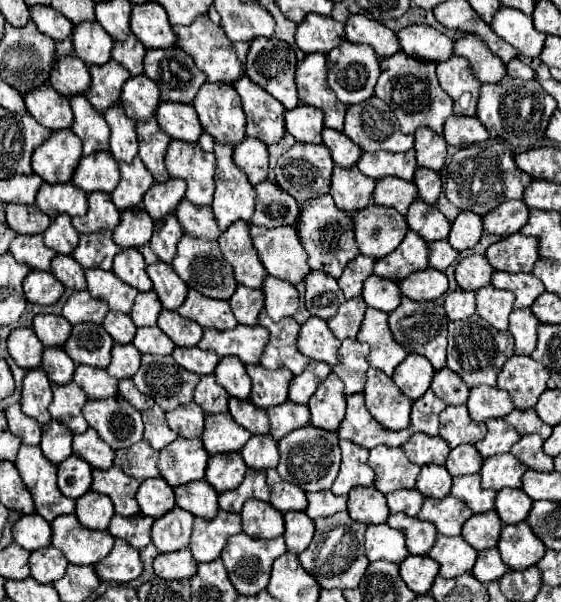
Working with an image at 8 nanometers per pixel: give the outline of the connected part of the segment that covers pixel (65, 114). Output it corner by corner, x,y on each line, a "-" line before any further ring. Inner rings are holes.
53,86
27,92
23,100
25,100
27,112
49,130
69,128
73,124
73,112
71,112
69,100
57,94

